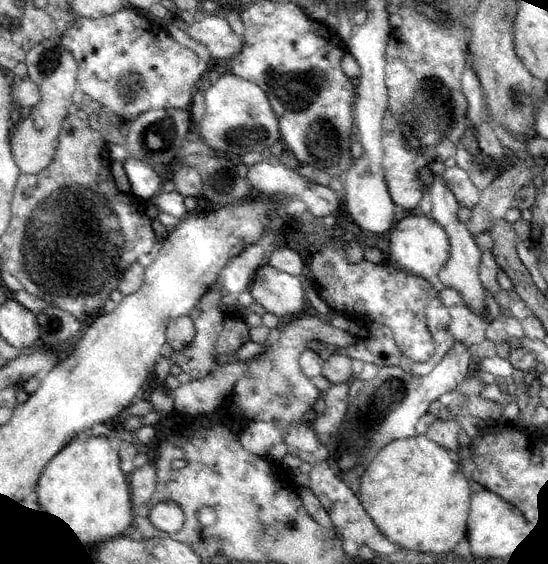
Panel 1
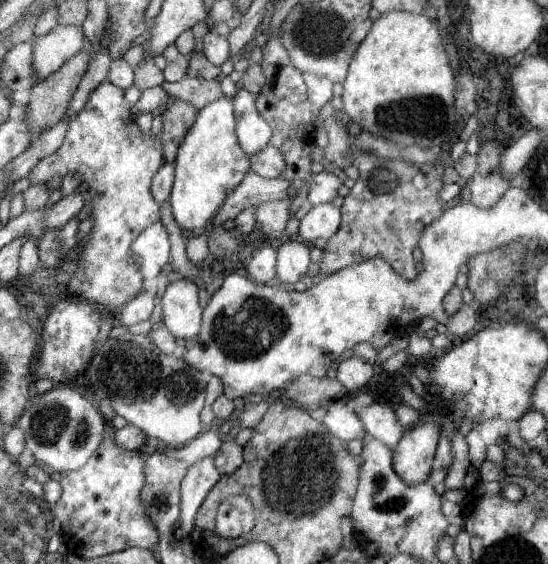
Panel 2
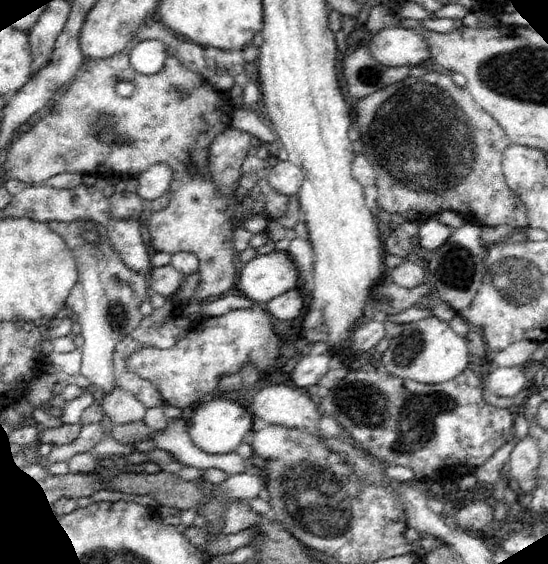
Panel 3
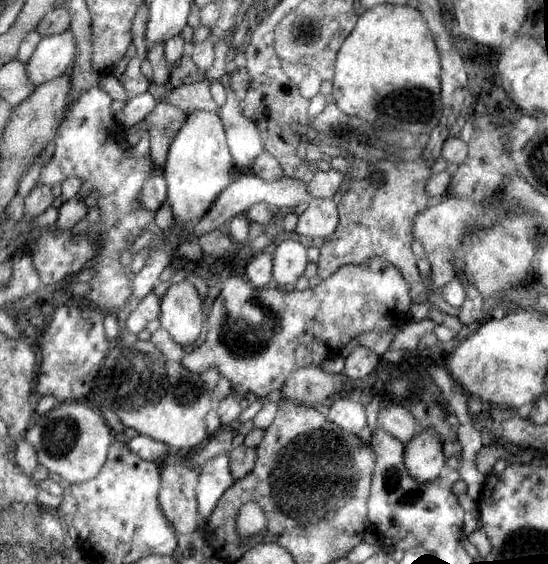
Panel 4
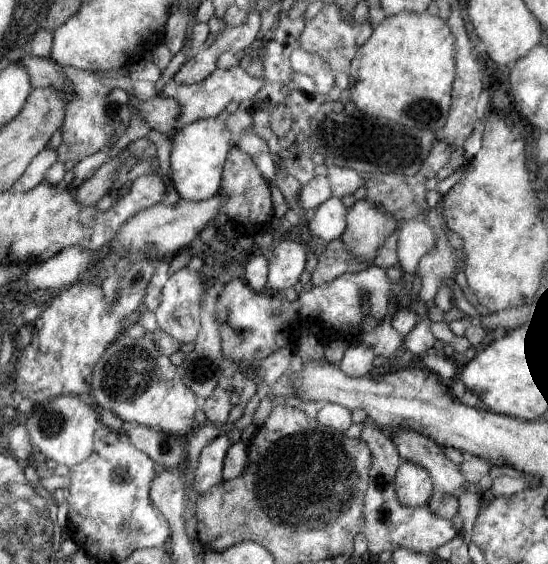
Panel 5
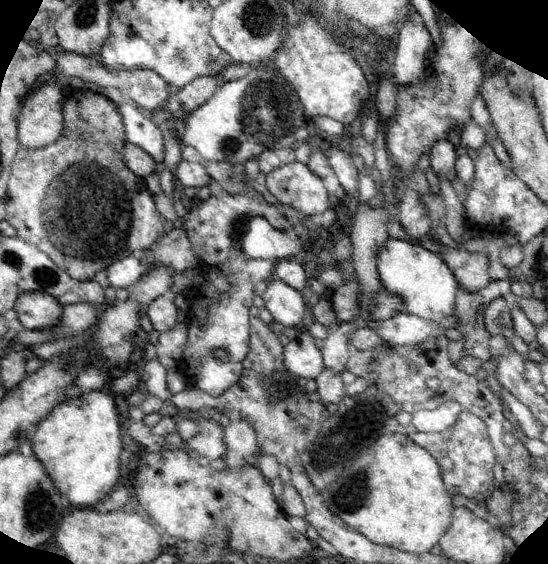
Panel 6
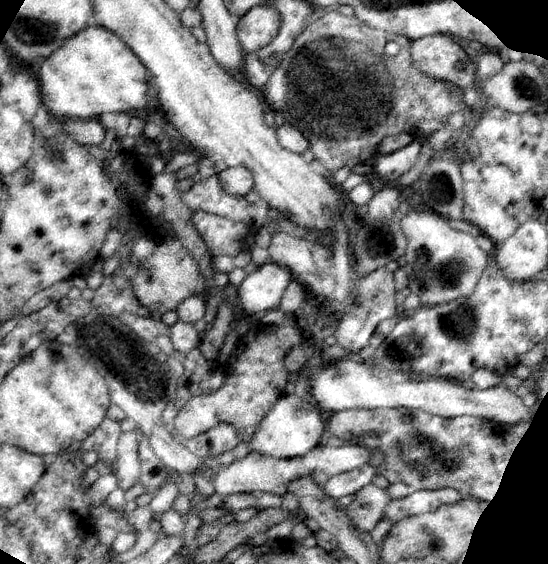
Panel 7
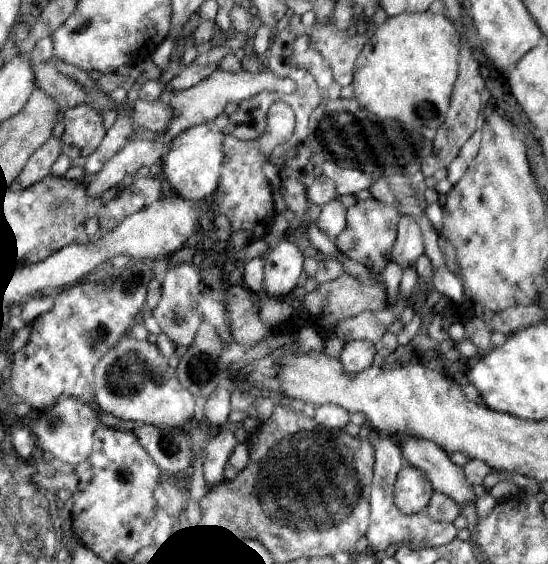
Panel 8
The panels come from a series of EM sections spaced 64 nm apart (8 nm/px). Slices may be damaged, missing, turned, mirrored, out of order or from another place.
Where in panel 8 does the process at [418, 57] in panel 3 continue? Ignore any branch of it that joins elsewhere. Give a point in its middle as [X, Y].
[412, 491]

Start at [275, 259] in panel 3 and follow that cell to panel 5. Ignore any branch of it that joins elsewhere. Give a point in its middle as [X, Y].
[285, 264]

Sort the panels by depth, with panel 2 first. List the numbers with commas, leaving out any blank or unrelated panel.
2, 4, 6, 5, 8, 7, 1, 3

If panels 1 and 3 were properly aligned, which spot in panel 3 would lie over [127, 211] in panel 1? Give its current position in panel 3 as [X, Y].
[418, 205]

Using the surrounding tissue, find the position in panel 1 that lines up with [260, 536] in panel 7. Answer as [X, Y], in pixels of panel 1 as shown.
[528, 267]

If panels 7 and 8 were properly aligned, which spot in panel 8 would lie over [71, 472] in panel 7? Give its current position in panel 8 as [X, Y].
[358, 17]

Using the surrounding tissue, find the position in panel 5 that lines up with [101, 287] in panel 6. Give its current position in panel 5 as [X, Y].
[362, 431]

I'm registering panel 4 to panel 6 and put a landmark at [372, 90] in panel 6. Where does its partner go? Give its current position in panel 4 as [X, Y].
[59, 302]

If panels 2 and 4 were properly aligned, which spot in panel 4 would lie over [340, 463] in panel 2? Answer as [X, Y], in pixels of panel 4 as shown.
[351, 459]

